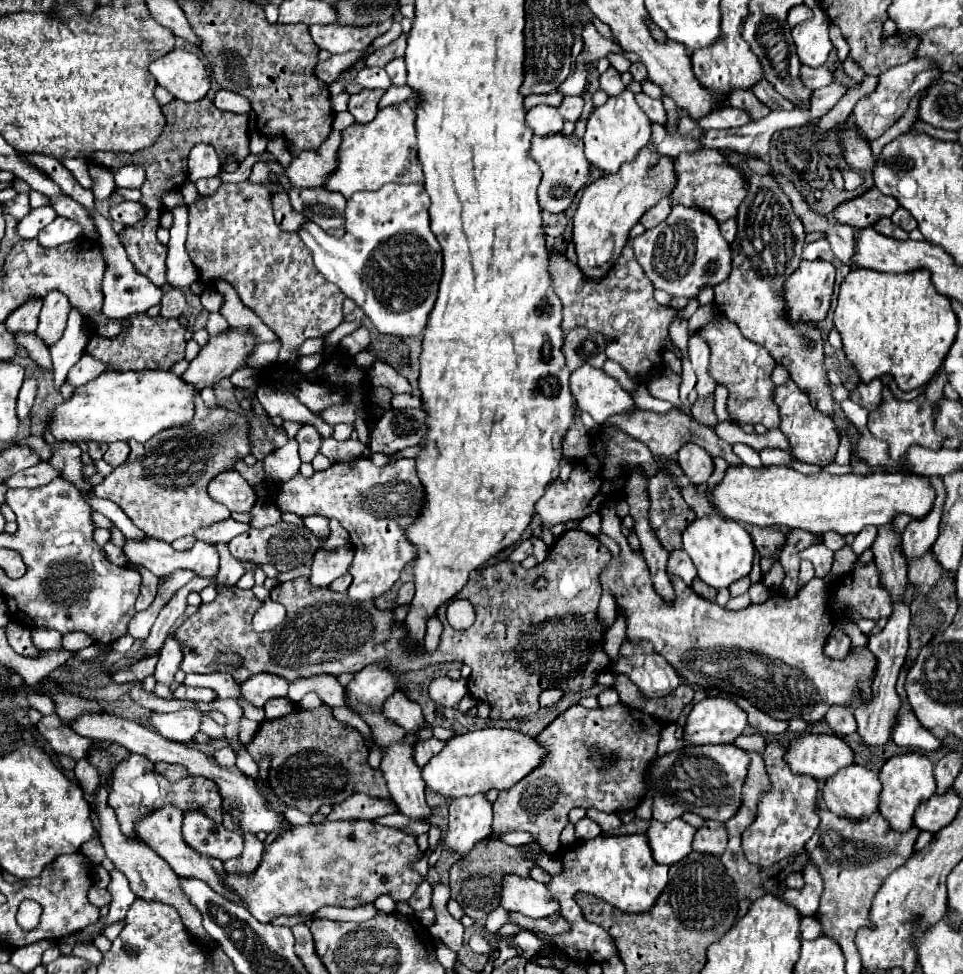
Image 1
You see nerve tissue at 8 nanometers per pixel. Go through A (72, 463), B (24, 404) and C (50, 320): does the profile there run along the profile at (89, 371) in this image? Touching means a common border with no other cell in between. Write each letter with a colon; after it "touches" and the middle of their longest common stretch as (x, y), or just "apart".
A: apart
B: apart
C: apart

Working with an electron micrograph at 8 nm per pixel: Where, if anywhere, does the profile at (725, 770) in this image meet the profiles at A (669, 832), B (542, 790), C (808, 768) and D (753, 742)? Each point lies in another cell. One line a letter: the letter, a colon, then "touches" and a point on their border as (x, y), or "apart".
A: touches (666, 822)
B: touches (643, 776)
C: apart
D: touches (741, 748)

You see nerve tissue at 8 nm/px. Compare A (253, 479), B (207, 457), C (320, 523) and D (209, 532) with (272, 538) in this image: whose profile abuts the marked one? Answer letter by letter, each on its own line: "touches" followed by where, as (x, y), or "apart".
A: apart
B: apart
C: touches (314, 532)
D: touches (238, 535)

